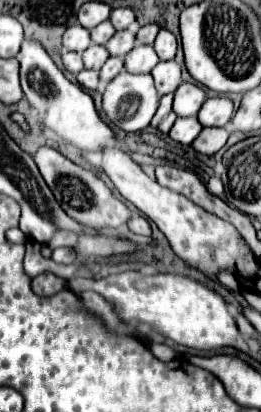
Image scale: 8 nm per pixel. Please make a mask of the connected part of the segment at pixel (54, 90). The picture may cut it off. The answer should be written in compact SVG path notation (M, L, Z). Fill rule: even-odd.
M23 40L21 52L17 54L21 64L21 88L31 106L37 108L47 130L55 132L61 140L73 144L79 150L101 150L107 146L107 140L113 138L111 128L99 118L93 98L79 86L65 78L65 74L51 60L47 50L37 40Z

